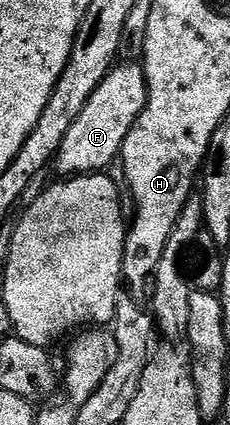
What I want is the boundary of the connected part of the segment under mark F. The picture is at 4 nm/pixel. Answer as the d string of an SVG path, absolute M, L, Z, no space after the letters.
M123 61L112 67L105 81L93 89L93 97L89 97L69 133L65 133L65 141L61 141L61 149L53 160L54 169L63 177L106 172L110 163L122 156L125 137L129 137L129 129L133 129L146 104L147 78L142 66L135 61Z

